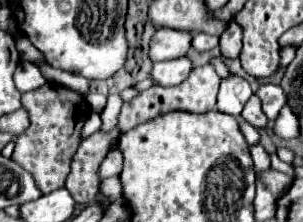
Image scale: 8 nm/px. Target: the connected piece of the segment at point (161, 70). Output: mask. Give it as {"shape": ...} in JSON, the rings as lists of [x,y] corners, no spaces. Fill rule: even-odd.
{"shape":[[[183,56],[177,60],[167,60],[167,62],[157,62],[153,64],[151,78],[159,86],[175,86],[187,78],[187,72],[191,72],[191,62]]]}

